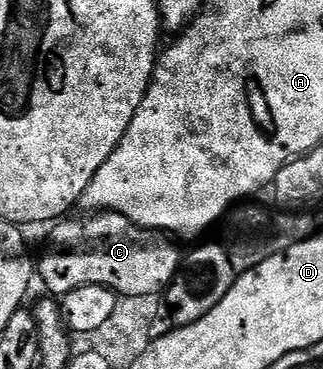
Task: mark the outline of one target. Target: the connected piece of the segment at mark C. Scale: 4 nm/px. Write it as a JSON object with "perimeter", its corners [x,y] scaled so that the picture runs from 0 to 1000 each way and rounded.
{"perimeter":[[[313,572],[285,580],[269,593],[198,591],[167,607],[170,629],[158,648],[170,656],[170,680],[161,691],[146,691],[115,713],[115,745],[149,778],[155,797],[170,805],[192,805],[214,797],[226,783],[251,783],[263,772],[313,772],[356,791],[368,805],[440,805],[452,797],[492,799],[514,791],[520,772],[536,762],[536,751],[554,734],[560,688],[526,659],[502,626],[474,626],[430,615],[399,588],[347,572]]]}

